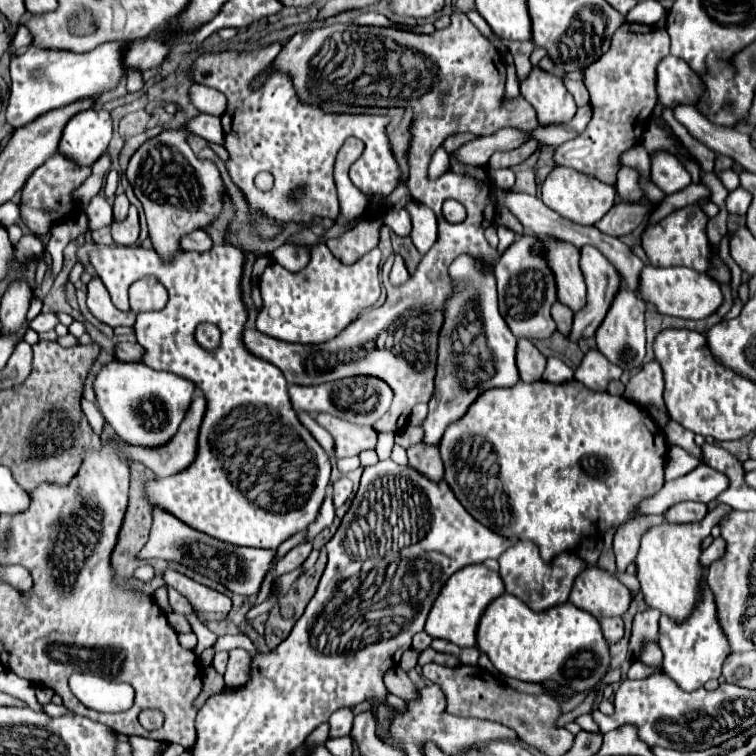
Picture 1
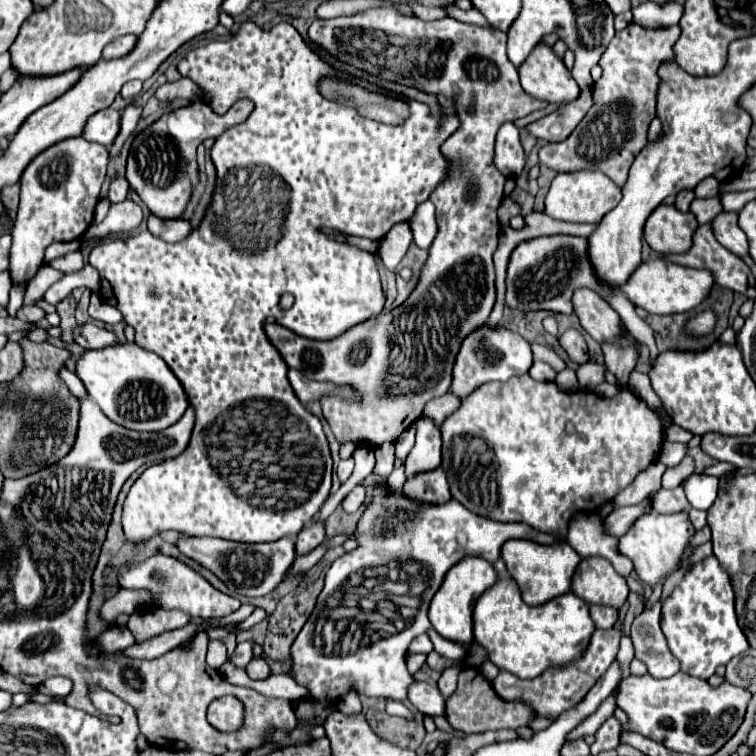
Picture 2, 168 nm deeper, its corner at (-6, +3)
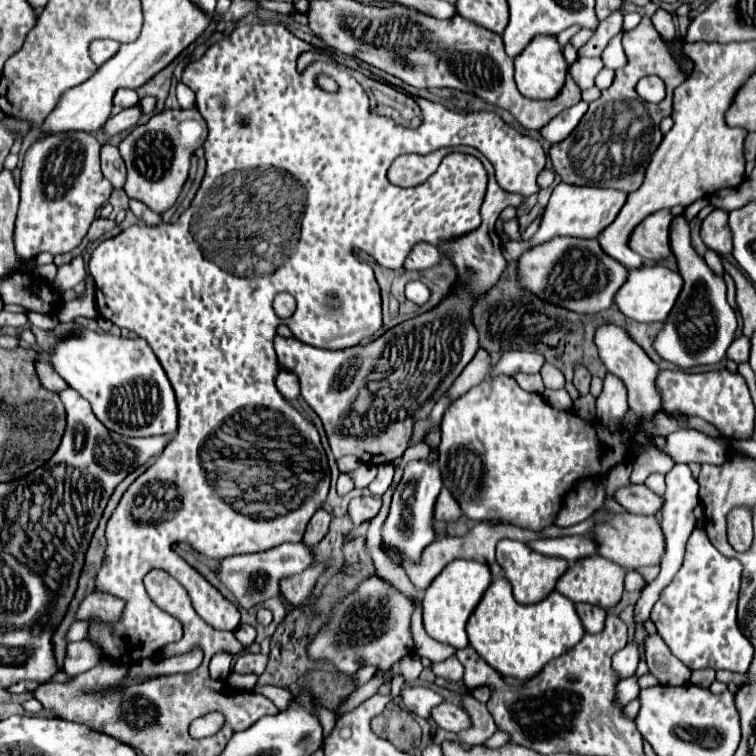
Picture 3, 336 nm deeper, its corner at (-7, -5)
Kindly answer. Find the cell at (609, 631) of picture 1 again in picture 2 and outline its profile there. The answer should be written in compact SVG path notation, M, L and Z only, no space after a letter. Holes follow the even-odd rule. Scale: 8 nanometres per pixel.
M590 606L590 616L596 622L596 628L602 628L602 630L614 628L618 622L618 610L608 606Z

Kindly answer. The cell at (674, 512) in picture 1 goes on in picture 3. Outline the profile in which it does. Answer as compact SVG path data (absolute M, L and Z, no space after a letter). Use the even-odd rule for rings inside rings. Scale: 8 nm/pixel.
M627 484L615 490L613 500L631 514L657 514L663 508L663 498L653 494L645 484Z

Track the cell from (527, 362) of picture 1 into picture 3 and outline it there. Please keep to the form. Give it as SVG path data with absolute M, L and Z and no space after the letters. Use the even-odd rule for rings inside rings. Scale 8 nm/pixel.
M545 364L545 368L541 370L541 376L543 376L543 384L545 384L545 388L559 390L559 388L565 386L565 378L563 378L563 374L561 374L553 364Z

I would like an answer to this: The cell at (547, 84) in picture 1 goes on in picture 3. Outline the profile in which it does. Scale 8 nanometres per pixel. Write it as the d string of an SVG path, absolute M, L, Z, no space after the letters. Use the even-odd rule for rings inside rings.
M537 34L525 50L515 58L515 80L517 88L525 98L533 100L551 100L561 92L561 86L565 84L565 74L567 74L567 62L563 58L563 50L557 42L555 36L545 36Z

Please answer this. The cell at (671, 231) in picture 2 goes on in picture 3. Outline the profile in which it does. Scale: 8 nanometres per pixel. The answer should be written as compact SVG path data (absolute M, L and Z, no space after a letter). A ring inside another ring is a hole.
M667 210L649 214L629 236L629 248L647 260L665 260L669 252Z

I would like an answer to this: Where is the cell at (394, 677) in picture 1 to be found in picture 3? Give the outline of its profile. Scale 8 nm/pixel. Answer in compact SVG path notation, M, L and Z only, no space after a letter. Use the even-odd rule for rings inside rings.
M439 704L435 710L433 710L433 722L437 726L441 726L443 730L447 732L453 732L453 734L459 734L463 730L469 730L471 728L471 718L469 714L461 708L461 706L455 706L455 704Z

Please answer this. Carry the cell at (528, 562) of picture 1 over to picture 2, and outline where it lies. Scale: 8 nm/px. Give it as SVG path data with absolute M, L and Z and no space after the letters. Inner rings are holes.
M508 540L502 546L502 558L506 562L510 578L518 584L522 592L522 600L532 606L540 606L552 598L568 594L576 564L580 564L580 556L572 550L568 542L556 542L544 546L530 540Z

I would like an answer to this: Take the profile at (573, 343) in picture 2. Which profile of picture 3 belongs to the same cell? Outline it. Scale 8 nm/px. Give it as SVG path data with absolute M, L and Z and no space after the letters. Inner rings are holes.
M575 368L575 378L573 384L579 390L579 396L589 394L589 382L591 382L591 374L585 368Z

